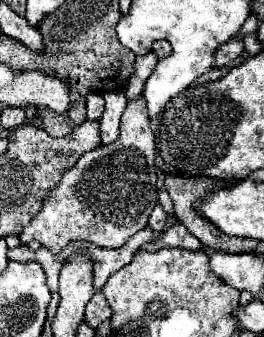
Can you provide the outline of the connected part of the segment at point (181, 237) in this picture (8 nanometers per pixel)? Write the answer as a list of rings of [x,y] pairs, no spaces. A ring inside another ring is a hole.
[[[174,222],[160,240],[154,240],[150,244],[144,244],[140,250],[156,252],[160,248],[184,248],[184,250],[200,250],[204,248],[196,236],[192,236],[180,222]]]

